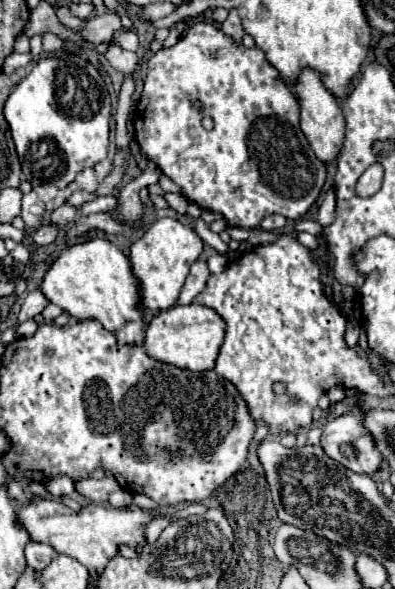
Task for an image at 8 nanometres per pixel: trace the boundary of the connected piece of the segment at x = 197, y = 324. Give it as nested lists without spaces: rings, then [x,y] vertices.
[[[197,303],[175,305],[161,311],[157,317],[153,317],[145,331],[145,351],[149,357],[189,371],[213,369],[221,341],[225,341],[225,321],[217,317],[217,311]]]

